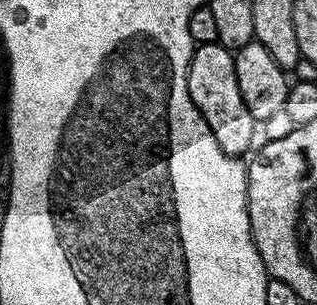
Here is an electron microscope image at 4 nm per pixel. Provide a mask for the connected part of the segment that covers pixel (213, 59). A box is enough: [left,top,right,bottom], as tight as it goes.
[187,42,255,157]

